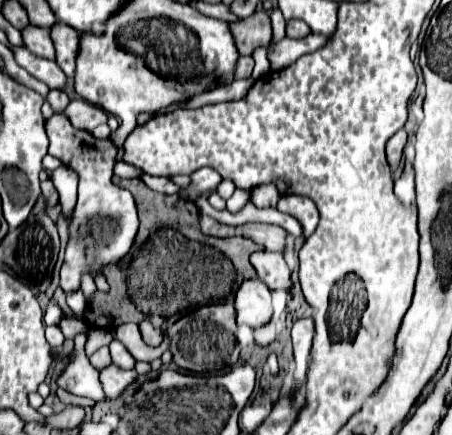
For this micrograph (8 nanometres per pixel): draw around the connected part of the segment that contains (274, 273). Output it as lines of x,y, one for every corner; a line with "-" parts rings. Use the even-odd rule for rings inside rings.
260,251
252,253
252,265
256,267
258,277
268,285
268,289
282,289
290,291
292,289
292,271
288,269
286,261
282,255
270,253
270,251

